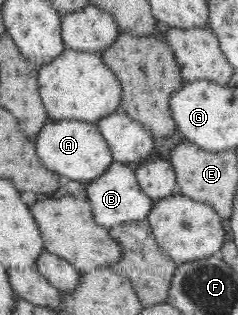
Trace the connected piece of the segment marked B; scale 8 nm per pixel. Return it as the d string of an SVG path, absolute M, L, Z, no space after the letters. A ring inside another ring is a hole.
M113 161L103 174L86 183L83 196L91 204L91 213L95 218L95 222L109 230L131 221L141 221L143 223L147 220L147 215L151 211L153 203L152 199L140 188L134 166L118 161Z

